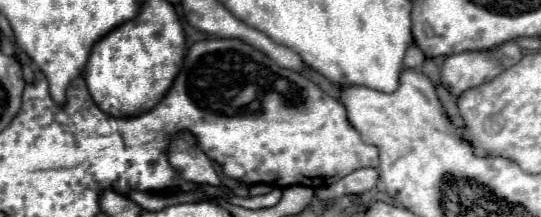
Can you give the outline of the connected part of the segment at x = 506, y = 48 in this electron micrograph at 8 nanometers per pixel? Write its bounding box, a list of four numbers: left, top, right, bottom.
[442,43,522,95]

